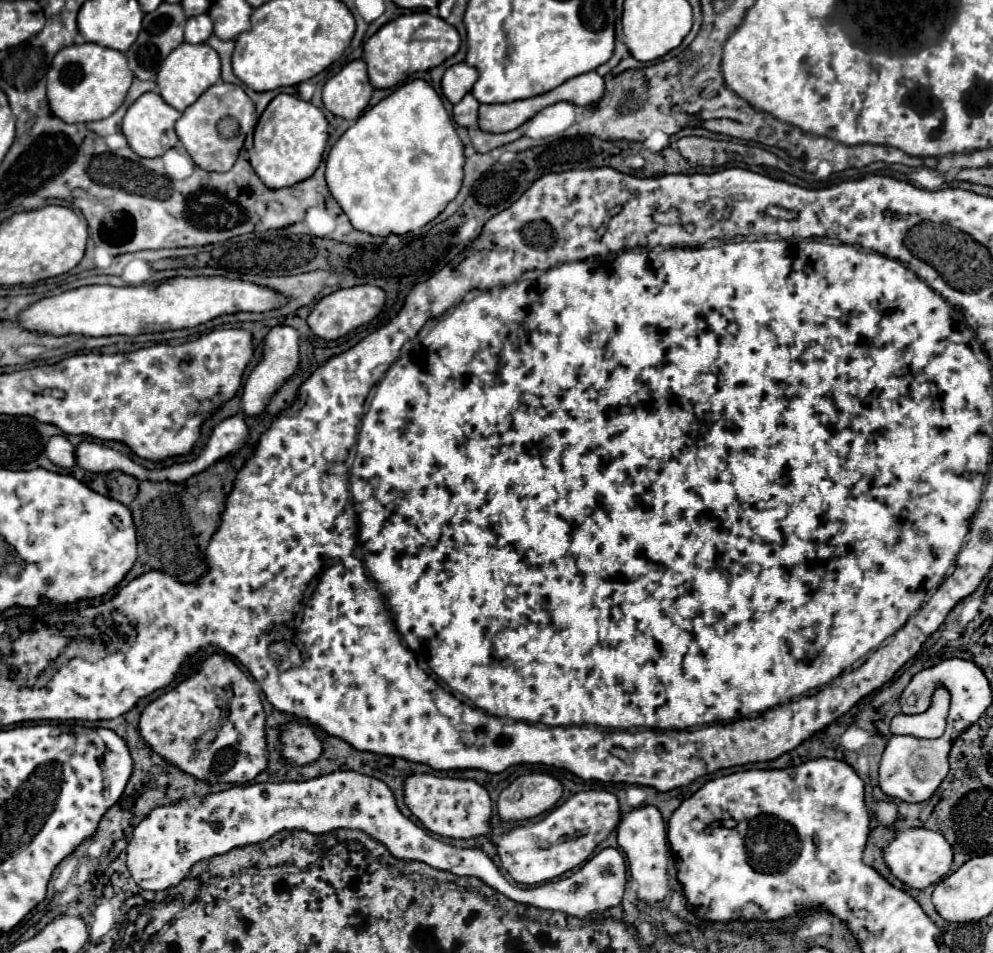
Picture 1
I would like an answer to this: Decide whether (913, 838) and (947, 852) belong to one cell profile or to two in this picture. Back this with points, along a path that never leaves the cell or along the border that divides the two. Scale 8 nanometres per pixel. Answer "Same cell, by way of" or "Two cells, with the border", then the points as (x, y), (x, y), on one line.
Same cell, by way of (930, 839)

